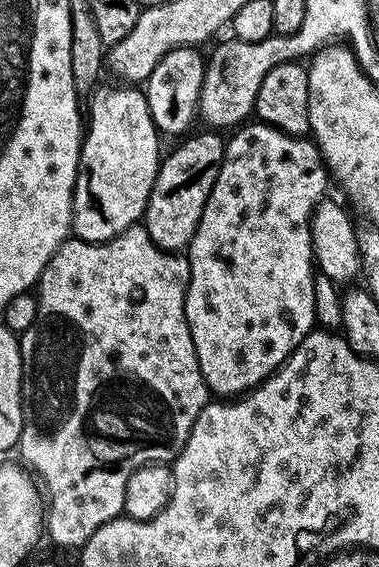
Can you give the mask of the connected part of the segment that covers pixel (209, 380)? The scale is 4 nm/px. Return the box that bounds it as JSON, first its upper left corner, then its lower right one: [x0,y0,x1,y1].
[186,124,328,399]

